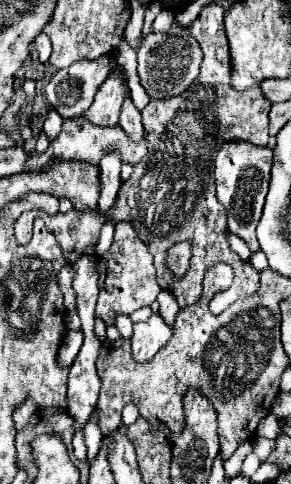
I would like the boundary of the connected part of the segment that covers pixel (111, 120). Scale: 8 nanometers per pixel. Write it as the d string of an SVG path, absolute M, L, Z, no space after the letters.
M110 74L110 78L100 86L94 104L84 114L84 118L96 126L116 126L120 118L120 104L124 104L124 96L128 96L126 78L116 80L116 76Z

